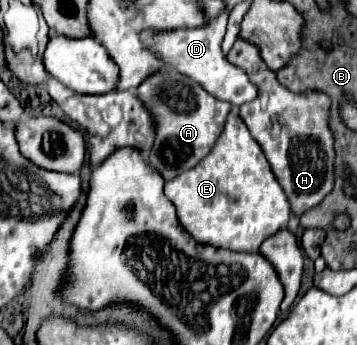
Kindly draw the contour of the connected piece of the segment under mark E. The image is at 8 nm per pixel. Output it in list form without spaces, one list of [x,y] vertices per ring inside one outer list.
[[[233,107],[227,115],[225,127],[215,141],[213,149],[201,163],[197,163],[193,169],[177,175],[175,179],[165,183],[165,197],[175,205],[179,223],[185,227],[185,231],[199,243],[211,243],[213,247],[223,247],[231,251],[257,251],[263,239],[269,235],[281,231],[287,227],[289,221],[289,203],[279,187],[269,161],[265,159],[259,143],[249,135],[243,119],[239,117],[239,109]]]

